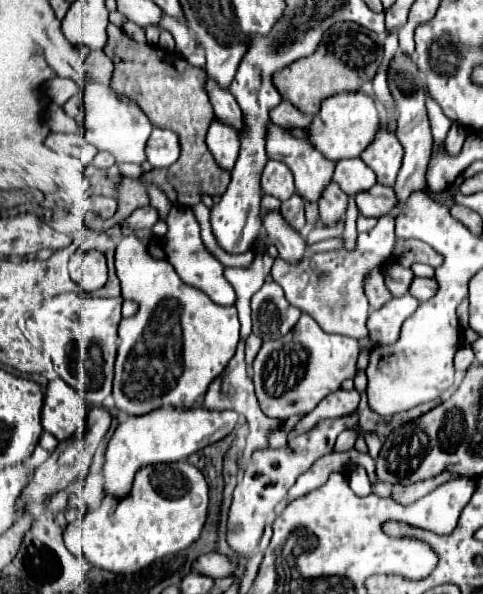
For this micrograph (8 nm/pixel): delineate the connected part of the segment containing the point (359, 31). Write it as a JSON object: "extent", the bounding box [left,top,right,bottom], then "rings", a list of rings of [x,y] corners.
{"extent":[273,21,383,117],"rings":[[[341,21],[325,31],[313,55],[297,59],[285,69],[273,73],[273,85],[285,101],[293,103],[303,115],[311,117],[317,113],[321,99],[327,99],[329,95],[337,95],[343,91],[357,91],[367,79],[371,79],[379,67],[381,53],[383,53],[381,35],[353,21]]]}

